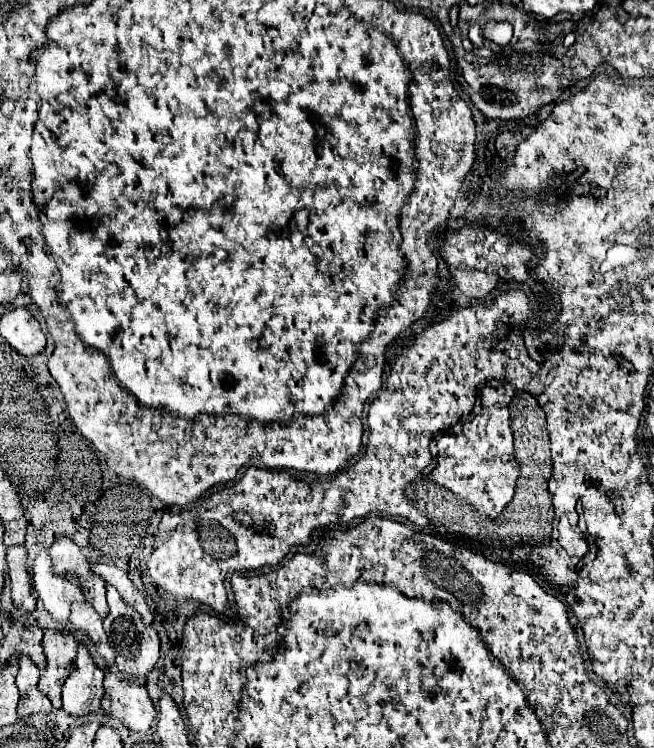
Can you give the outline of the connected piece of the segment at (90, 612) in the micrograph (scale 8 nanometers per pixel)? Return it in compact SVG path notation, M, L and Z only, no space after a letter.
M72 602L72 612L70 612L70 624L74 626L74 630L84 630L84 634L88 634L92 638L92 642L98 646L98 654L108 662L112 664L114 662L114 650L110 650L110 642L108 642L108 636L102 628L102 620L100 620L100 614L88 606L88 602Z

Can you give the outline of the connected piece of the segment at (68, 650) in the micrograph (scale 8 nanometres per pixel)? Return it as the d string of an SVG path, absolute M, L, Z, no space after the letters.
M44 630L44 654L46 668L40 672L40 688L48 694L54 708L62 706L62 686L70 674L72 660L76 658L78 640L72 632L64 630Z

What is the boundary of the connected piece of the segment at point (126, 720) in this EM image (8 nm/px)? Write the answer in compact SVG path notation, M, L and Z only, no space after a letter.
M108 668L104 670L102 708L134 732L146 732L156 716L148 690L138 682L114 676Z

